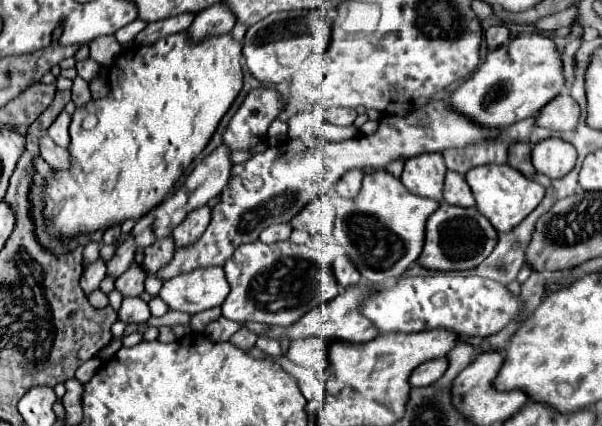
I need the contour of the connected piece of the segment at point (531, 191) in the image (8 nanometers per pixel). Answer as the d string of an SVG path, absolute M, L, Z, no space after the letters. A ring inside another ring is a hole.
M485 164L471 168L465 174L465 180L473 190L477 210L485 218L489 218L489 222L497 232L513 230L513 226L517 226L525 216L529 216L529 212L533 212L535 206L539 206L545 196L545 188L541 184L527 180L519 170L511 168L509 164Z

